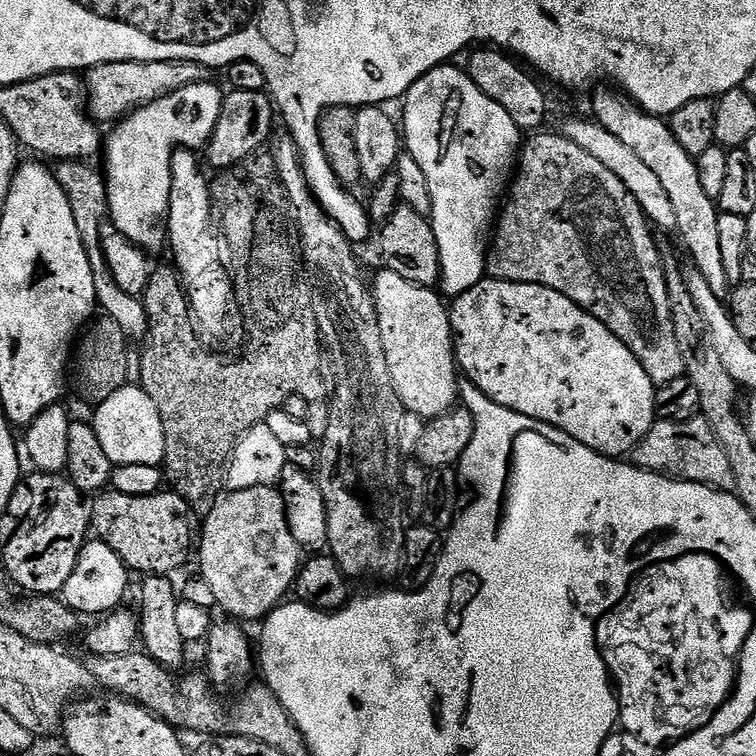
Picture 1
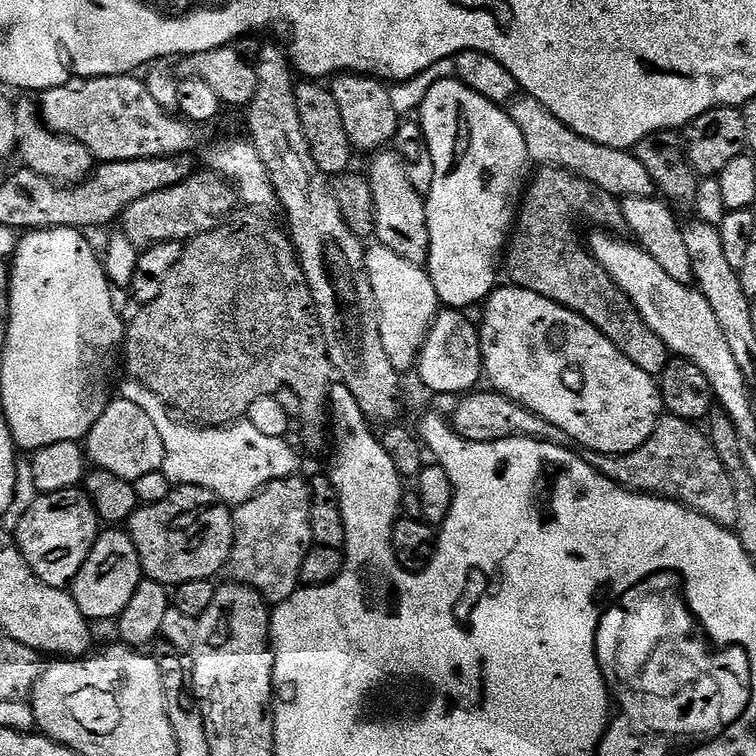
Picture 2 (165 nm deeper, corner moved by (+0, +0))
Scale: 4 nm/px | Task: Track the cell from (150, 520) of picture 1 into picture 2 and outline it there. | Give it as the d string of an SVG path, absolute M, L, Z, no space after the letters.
M193 484L177 485L169 489L164 499L141 505L126 522L126 530L140 558L141 573L149 580L167 588L182 582L213 579L227 565L232 552L233 528L231 507L205 487Z

